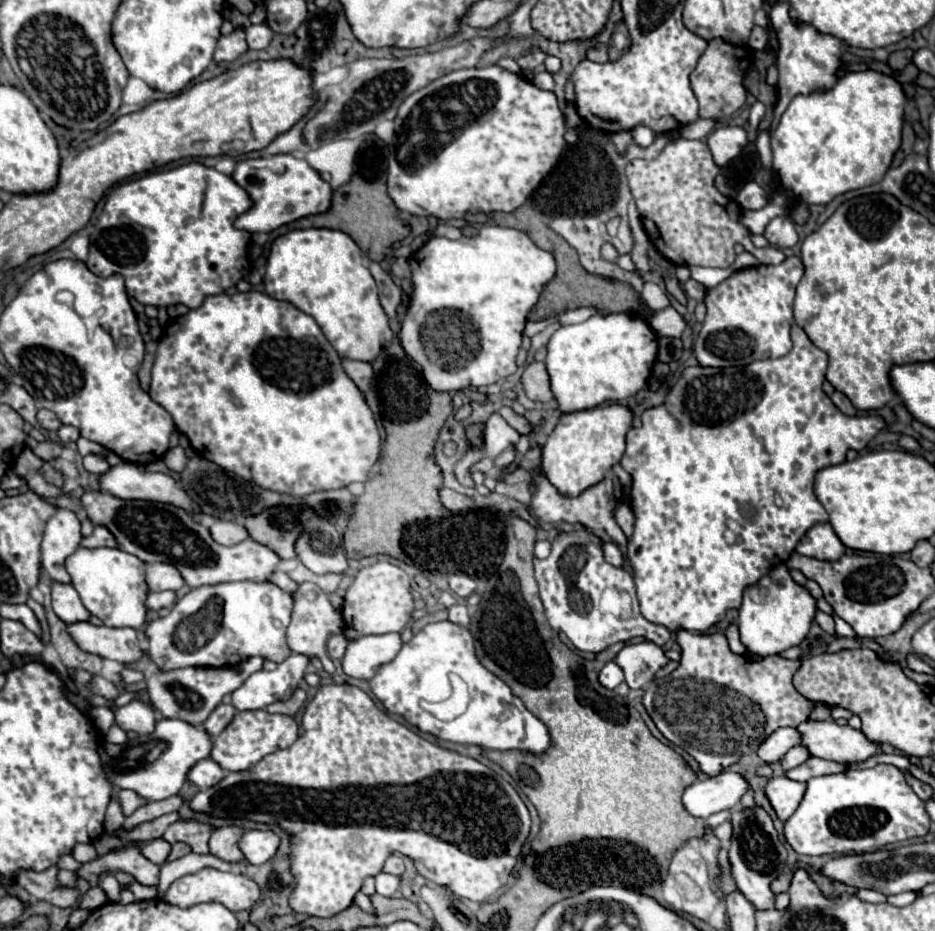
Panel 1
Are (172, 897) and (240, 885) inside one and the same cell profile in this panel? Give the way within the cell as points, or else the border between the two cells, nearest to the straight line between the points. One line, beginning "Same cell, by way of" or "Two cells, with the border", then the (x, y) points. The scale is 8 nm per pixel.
Same cell, by way of (192, 894)

